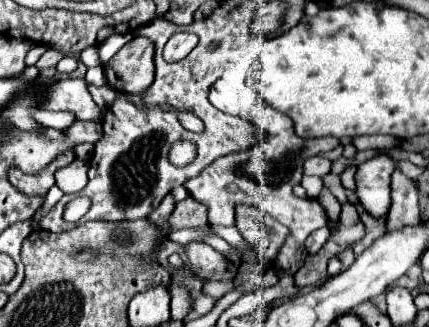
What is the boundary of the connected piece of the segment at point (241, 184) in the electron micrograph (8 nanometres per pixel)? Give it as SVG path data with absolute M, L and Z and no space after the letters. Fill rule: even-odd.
M264 100L256 102L250 120L266 134L264 144L258 144L246 152L234 152L220 156L216 162L208 164L198 176L186 180L186 190L192 198L202 202L208 208L208 222L220 226L234 226L236 224L236 204L256 206L280 224L284 224L290 234L280 246L276 256L274 272L278 276L292 276L304 264L308 255L305 240L310 232L324 228L330 224L330 216L326 208L318 202L318 198L298 198L292 188L300 182L302 160L314 154L324 154L338 146L338 138L312 138L304 140L294 134L292 120L282 112L276 112Z

